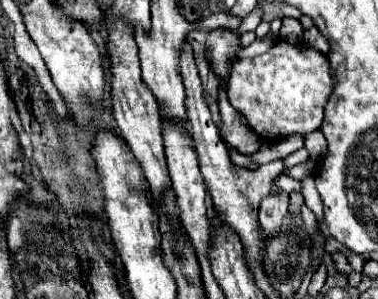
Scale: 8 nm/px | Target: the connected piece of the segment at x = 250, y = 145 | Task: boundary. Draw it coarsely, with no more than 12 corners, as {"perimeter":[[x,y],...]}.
{"perimeter":[[219,95],[223,141],[251,155],[261,139],[245,119]]}

